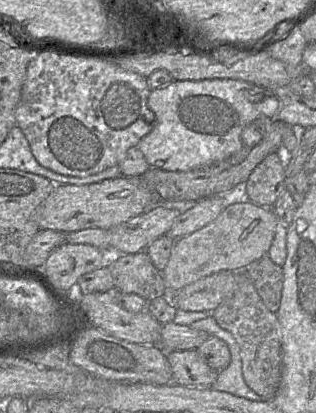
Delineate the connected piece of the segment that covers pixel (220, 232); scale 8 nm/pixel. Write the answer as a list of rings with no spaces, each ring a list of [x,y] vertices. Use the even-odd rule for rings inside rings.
[[[252,202],[232,203],[225,207],[215,220],[203,228],[175,240],[169,261],[161,272],[168,292],[178,291],[206,276],[220,271],[244,270],[251,262],[268,253],[274,239],[278,219],[271,208]]]

